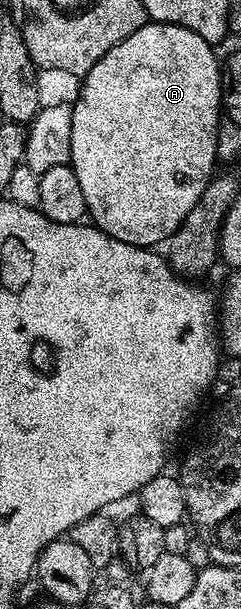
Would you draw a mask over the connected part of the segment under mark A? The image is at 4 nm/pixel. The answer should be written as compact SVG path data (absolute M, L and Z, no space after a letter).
M163 22L146 23L138 32L122 40L105 52L104 56L97 60L95 66L81 79L82 91L78 99L73 99L72 105L72 156L70 165L76 172L76 180L80 180L80 188L84 191L84 204L89 221L98 229L104 231L109 238L120 240L124 244L133 246L145 246L147 248L158 248L165 243L167 238L180 228L184 216L192 212L196 200L204 192L204 188L215 173L214 162L219 161L216 152L216 136L218 135L218 123L222 109L222 97L220 96L220 58L214 55L215 47L205 42L196 32L192 32L183 26L173 26Z

